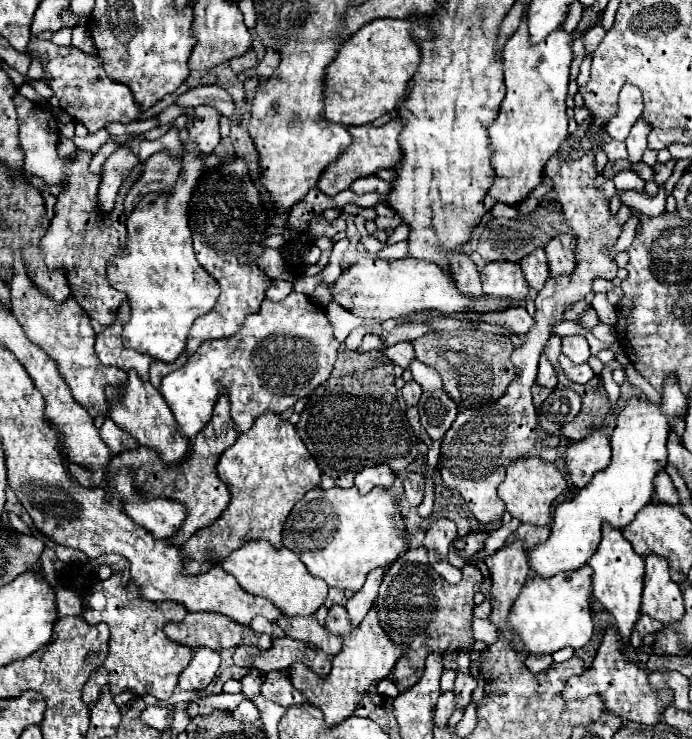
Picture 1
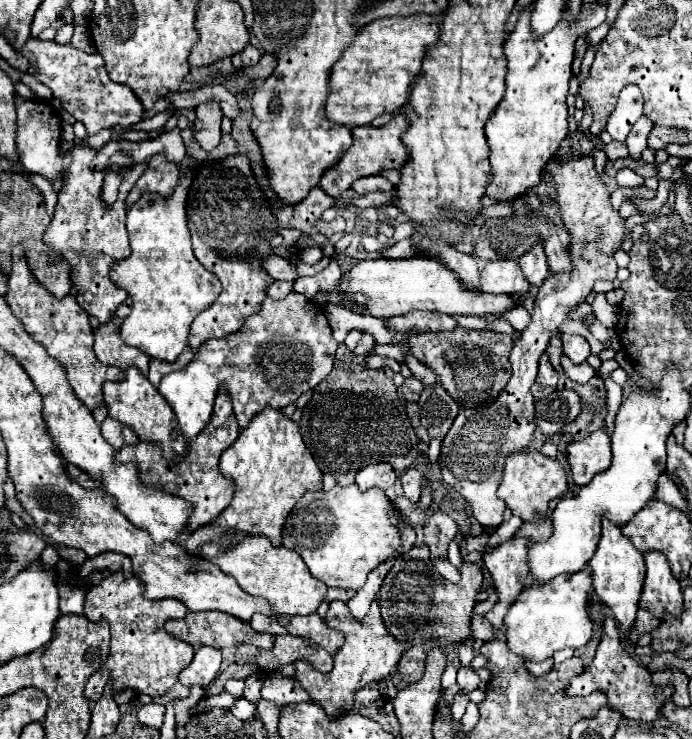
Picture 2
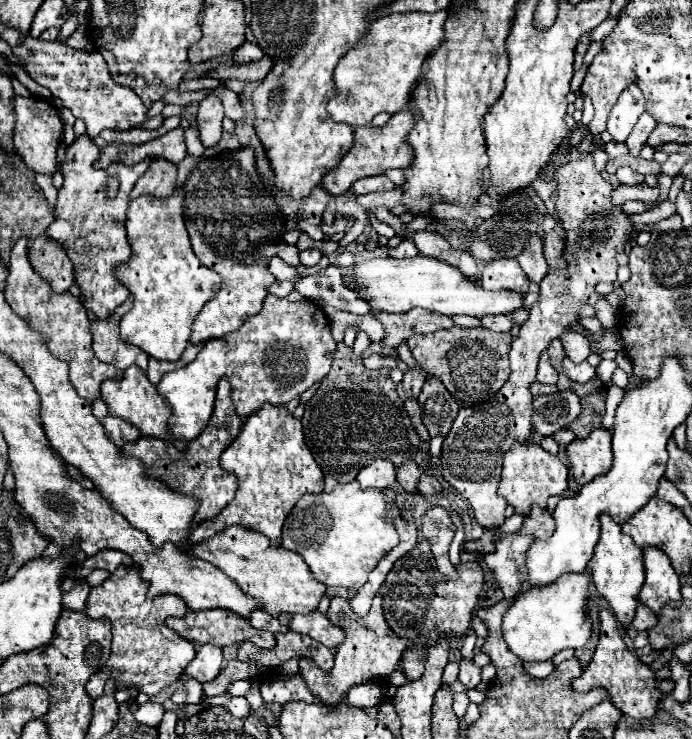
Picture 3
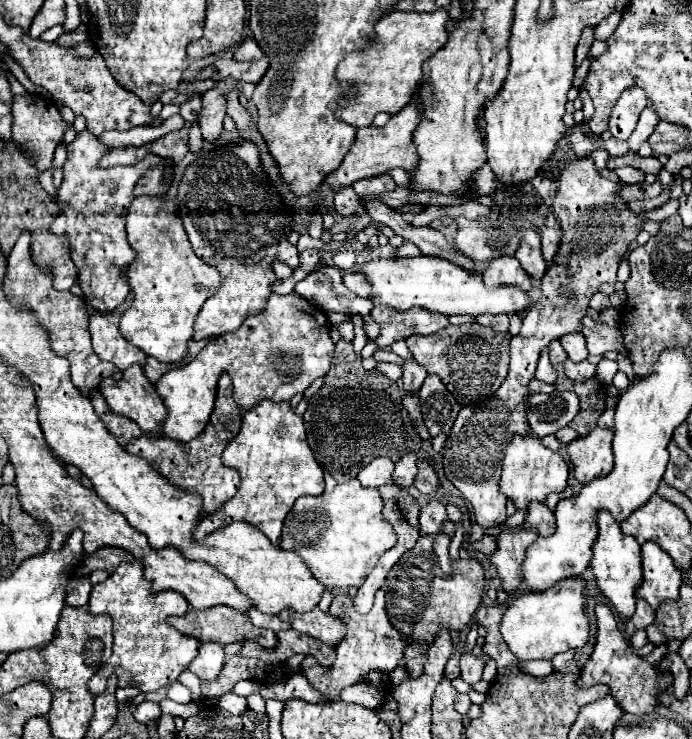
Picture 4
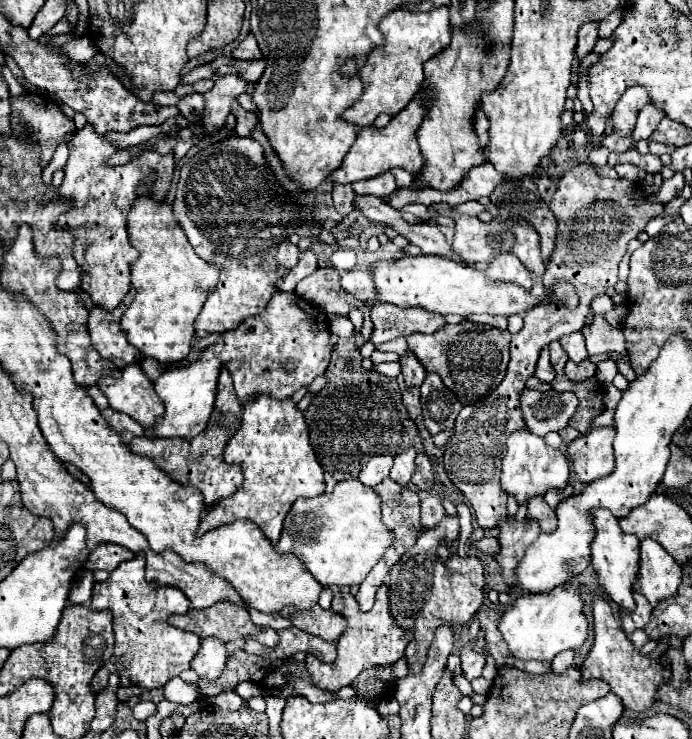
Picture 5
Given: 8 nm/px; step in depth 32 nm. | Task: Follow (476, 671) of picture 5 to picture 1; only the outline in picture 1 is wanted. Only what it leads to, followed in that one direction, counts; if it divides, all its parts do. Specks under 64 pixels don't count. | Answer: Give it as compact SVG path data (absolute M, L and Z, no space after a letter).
M466 672L466 674L458 674L456 684L454 684L454 692L456 692L456 706L466 708L470 702L470 694L474 692L474 688L478 686L478 680Z

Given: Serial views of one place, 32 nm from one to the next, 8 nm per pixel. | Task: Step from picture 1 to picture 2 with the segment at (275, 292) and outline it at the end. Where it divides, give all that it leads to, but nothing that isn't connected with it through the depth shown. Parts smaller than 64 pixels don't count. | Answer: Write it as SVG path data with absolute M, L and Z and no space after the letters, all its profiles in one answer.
M274 280L274 284L268 288L268 294L272 296L272 298L276 298L276 300L280 300L280 298L286 298L290 292L292 292L292 282L280 282L280 280Z

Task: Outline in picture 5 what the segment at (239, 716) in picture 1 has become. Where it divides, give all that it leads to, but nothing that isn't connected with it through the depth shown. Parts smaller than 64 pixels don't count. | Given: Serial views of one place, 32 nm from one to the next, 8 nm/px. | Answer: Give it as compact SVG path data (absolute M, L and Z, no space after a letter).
M222 692L220 696L212 696L212 698L208 698L214 706L218 706L218 708L226 708L226 710L238 710L242 704L244 704L244 700L236 694L236 692Z

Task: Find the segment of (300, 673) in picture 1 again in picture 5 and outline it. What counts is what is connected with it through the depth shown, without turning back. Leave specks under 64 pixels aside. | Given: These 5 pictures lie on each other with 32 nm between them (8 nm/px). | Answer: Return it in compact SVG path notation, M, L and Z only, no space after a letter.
M382 584L378 594L376 594L376 602L372 606L372 610L368 612L360 612L358 604L356 604L356 596L350 592L338 592L332 598L332 610L340 612L342 616L346 616L348 626L342 632L340 640L338 640L338 656L332 664L324 664L320 660L316 660L312 654L306 656L306 668L314 680L314 684L322 690L328 692L338 692L342 686L348 686L356 680L356 676L370 666L384 666L384 664L394 664L398 658L404 656L404 650L408 646L408 642L412 640L410 632L404 632L404 628L400 628L396 624L396 620L392 620L390 614L390 600L388 600L388 586Z

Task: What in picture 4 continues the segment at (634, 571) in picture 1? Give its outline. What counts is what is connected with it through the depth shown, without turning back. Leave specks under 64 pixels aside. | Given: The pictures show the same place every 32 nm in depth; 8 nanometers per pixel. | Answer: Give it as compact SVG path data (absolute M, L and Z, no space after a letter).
M600 510L598 512L598 538L592 546L592 572L596 576L598 588L602 590L602 594L610 600L610 604L616 608L616 612L620 614L620 618L628 618L634 614L636 610L636 602L634 602L634 594L636 594L636 586L642 580L642 566L640 566L640 544L636 542L634 536L626 536L622 534L618 522L612 518L612 514L608 510Z

